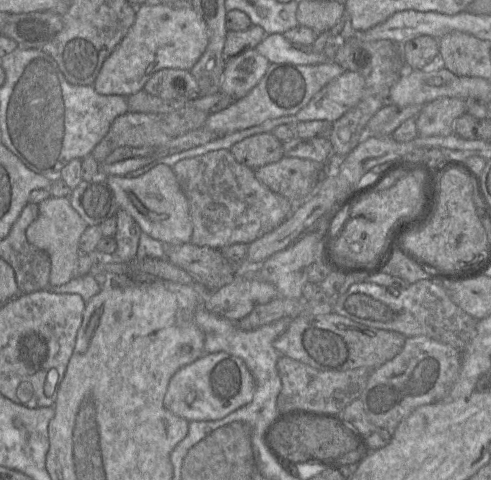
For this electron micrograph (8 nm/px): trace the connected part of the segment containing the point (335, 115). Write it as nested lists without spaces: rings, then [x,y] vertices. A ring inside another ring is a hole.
[[[344,71],[316,93],[295,117],[297,121],[324,120],[333,123],[360,102],[364,87],[363,76]]]

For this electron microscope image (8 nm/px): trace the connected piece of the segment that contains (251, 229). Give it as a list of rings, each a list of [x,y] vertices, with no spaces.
[[[228,149],[182,159],[172,169],[188,200],[193,226],[190,242],[196,246],[219,250],[236,243],[250,244],[278,227],[295,209],[290,200],[261,183],[254,169],[239,163]]]

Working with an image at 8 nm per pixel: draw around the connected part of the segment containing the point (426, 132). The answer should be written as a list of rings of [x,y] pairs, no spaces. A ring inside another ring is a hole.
[[[441,97],[426,103],[416,116],[421,136],[448,136],[453,133],[454,121],[466,113],[465,99]]]

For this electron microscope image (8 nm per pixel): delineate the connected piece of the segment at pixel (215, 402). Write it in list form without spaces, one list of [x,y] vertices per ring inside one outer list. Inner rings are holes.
[[[217,352],[203,354],[177,370],[169,380],[163,404],[189,422],[215,421],[250,403],[254,392],[255,381],[244,361],[226,352]]]

